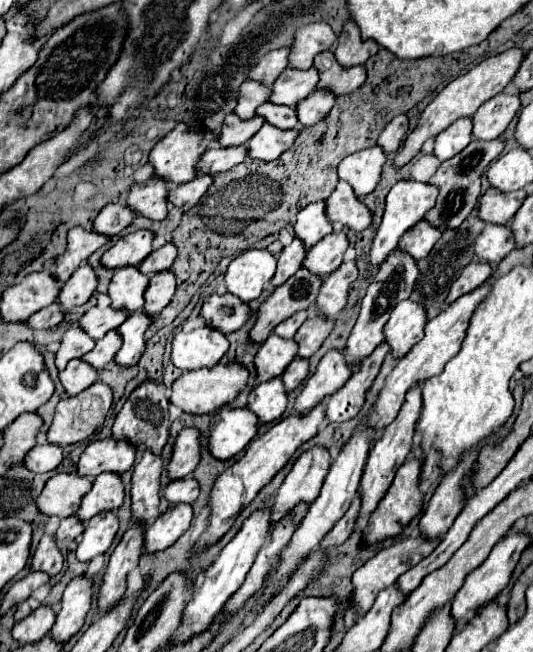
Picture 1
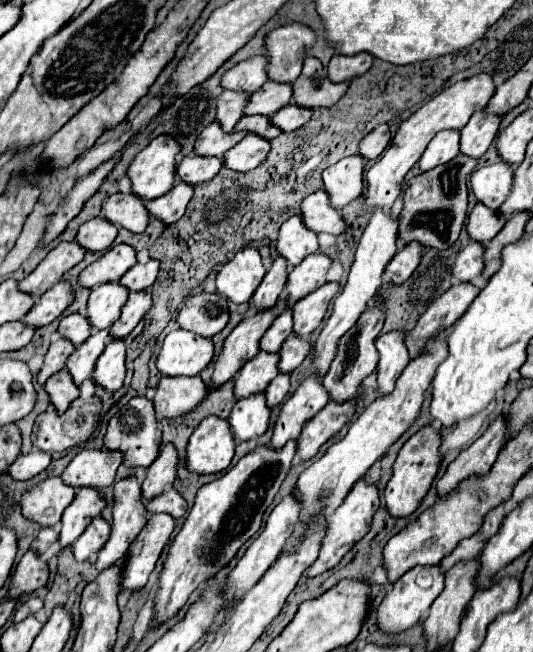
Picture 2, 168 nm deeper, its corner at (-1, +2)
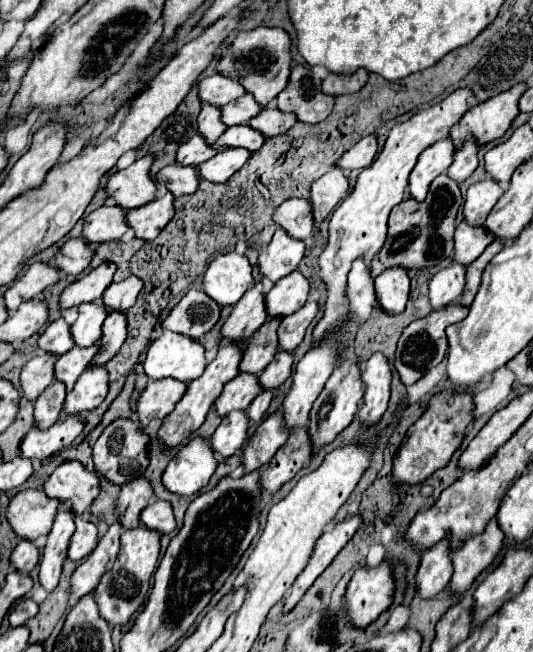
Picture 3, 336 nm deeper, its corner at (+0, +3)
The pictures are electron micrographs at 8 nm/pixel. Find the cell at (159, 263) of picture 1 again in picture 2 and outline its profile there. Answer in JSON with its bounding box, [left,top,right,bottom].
[121,260,161,292]

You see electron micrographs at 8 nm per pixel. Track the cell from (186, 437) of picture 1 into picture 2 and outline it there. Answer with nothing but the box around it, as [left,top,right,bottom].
[143,442,179,500]

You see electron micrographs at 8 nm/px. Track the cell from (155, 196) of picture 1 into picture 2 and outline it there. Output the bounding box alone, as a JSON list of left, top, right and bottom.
[101,192,149,232]

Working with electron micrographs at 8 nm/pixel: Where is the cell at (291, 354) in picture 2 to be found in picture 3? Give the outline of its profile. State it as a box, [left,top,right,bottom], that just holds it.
[258,351,292,391]

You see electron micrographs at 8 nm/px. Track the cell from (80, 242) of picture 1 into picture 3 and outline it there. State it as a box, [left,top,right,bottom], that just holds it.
[4,263,60,313]

